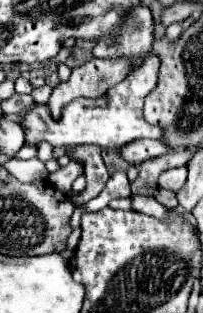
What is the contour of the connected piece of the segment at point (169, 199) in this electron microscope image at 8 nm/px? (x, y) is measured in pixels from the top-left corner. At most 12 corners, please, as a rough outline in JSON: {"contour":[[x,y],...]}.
{"contour":[[157,190],[153,194],[167,210],[177,206],[175,192]]}

